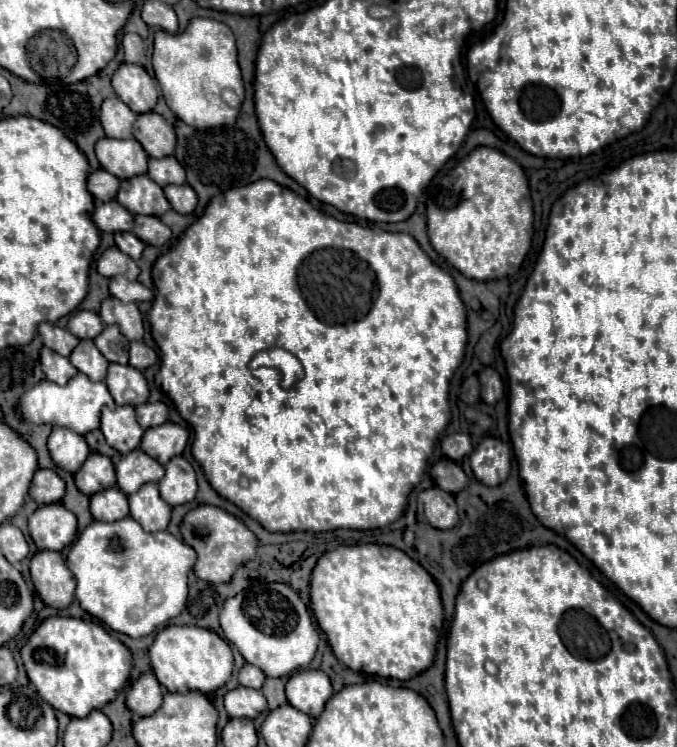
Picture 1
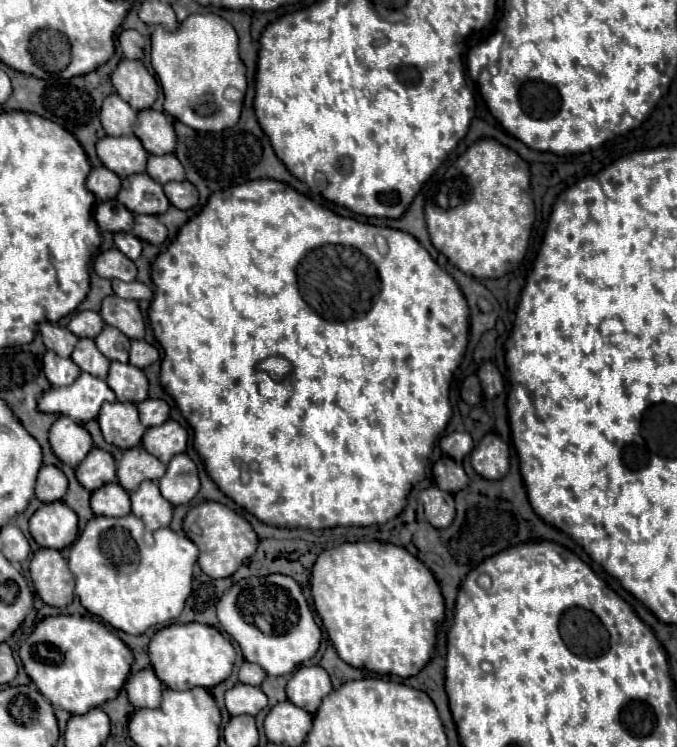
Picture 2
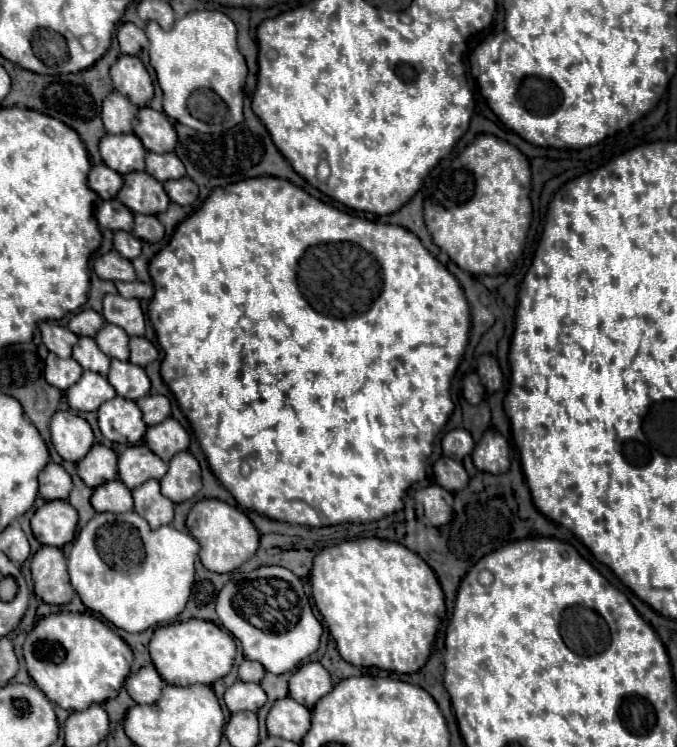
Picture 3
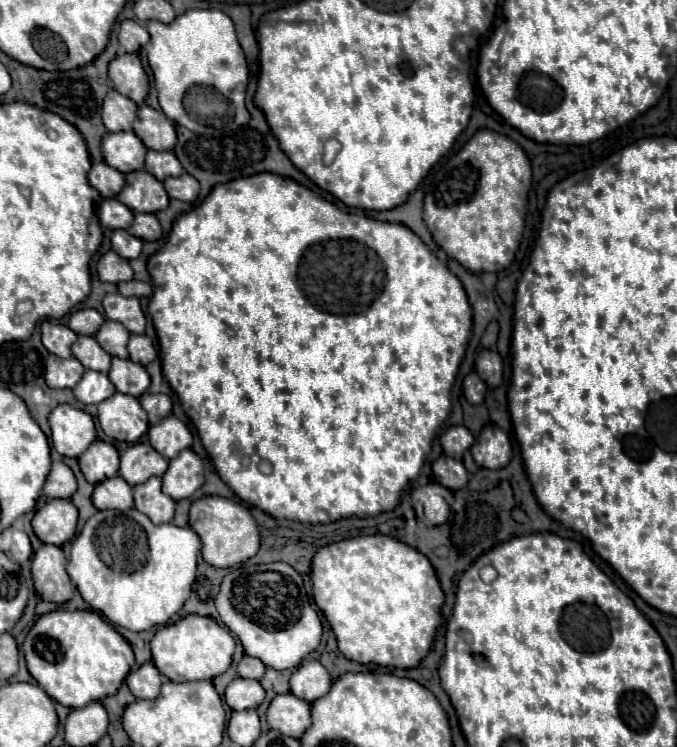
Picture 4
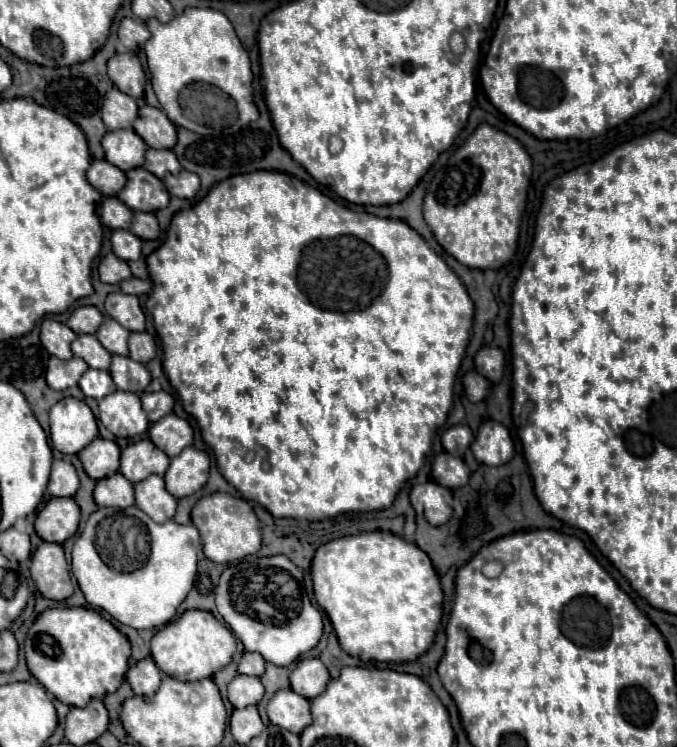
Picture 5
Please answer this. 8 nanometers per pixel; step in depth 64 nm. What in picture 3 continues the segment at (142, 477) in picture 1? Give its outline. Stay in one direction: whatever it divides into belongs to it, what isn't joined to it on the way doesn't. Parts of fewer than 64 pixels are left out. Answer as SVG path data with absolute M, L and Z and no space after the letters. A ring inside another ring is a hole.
M146 444L128 446L118 458L118 478L132 490L142 482L156 478L160 480L166 474L168 464L162 462Z

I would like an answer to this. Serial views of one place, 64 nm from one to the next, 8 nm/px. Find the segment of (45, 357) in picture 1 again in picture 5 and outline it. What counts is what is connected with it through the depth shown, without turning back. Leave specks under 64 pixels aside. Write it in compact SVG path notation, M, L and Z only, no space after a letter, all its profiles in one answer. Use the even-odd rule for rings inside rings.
M50 358L48 362L48 372L46 372L46 382L54 390L66 390L70 386L76 386L80 376L88 370L88 364L82 358L72 358L72 360L58 360Z

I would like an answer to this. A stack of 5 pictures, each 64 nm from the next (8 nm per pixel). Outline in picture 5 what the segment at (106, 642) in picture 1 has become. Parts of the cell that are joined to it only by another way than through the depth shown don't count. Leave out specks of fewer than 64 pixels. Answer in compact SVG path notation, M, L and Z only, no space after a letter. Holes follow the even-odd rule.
M48 608L30 626L24 642L32 676L60 702L86 706L90 698L116 692L124 680L130 658L128 638L92 608Z

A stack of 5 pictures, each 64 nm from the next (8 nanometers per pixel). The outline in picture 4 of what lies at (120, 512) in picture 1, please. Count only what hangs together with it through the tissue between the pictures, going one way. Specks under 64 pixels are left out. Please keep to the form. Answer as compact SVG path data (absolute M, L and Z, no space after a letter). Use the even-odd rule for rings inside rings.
M122 476L108 478L96 484L92 502L98 510L130 510L134 506L132 486Z

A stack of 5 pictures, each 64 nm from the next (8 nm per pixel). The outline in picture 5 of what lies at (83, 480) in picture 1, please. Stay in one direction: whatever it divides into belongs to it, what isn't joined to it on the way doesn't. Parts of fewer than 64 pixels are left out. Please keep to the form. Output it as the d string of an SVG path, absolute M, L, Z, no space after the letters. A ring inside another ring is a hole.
M100 436L94 438L94 442L90 442L78 456L84 464L86 474L92 480L100 480L100 478L106 478L110 474L116 474L118 466L120 466L118 444L112 440L100 438Z

